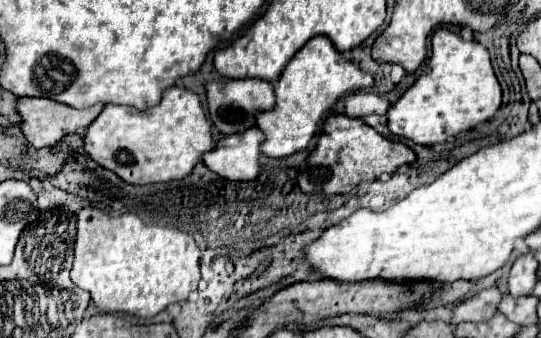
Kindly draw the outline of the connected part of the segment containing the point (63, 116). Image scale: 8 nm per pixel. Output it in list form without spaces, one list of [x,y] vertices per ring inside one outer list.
[[[20,97],[16,109],[22,115],[22,131],[28,139],[28,143],[34,147],[52,147],[68,133],[80,133],[82,135],[88,129],[88,125],[96,119],[96,115],[100,115],[104,105],[92,105],[88,109],[72,109],[72,107],[58,103],[58,101],[52,101],[52,99]]]

